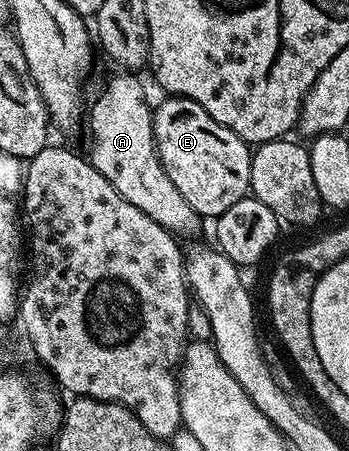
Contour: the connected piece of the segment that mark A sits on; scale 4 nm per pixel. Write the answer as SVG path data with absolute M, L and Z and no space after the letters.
M119 74L107 84L107 89L99 96L95 105L90 105L89 120L91 116L91 153L89 159L95 167L129 202L137 206L141 214L149 214L157 226L176 238L195 236L199 232L201 217L198 212L181 198L181 190L169 182L163 164L159 161L159 153L155 151L155 135L151 126L153 115L152 105L147 105L143 97L143 88L139 85L138 75Z

